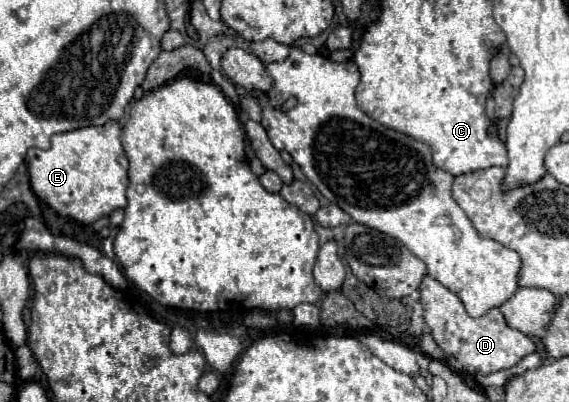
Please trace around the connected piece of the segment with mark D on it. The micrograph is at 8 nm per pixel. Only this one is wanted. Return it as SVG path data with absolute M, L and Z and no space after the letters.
M424 277L420 287L420 303L424 307L424 321L430 327L430 333L434 337L434 341L438 343L438 347L442 351L446 351L448 355L456 357L462 367L470 373L470 375L490 375L494 371L500 369L510 369L514 367L520 359L524 359L526 355L536 351L534 341L516 331L510 329L500 313L500 309L490 309L488 313L484 313L482 317L470 317L460 301L458 295L454 295L452 291L448 291L442 283L438 283L432 277Z

